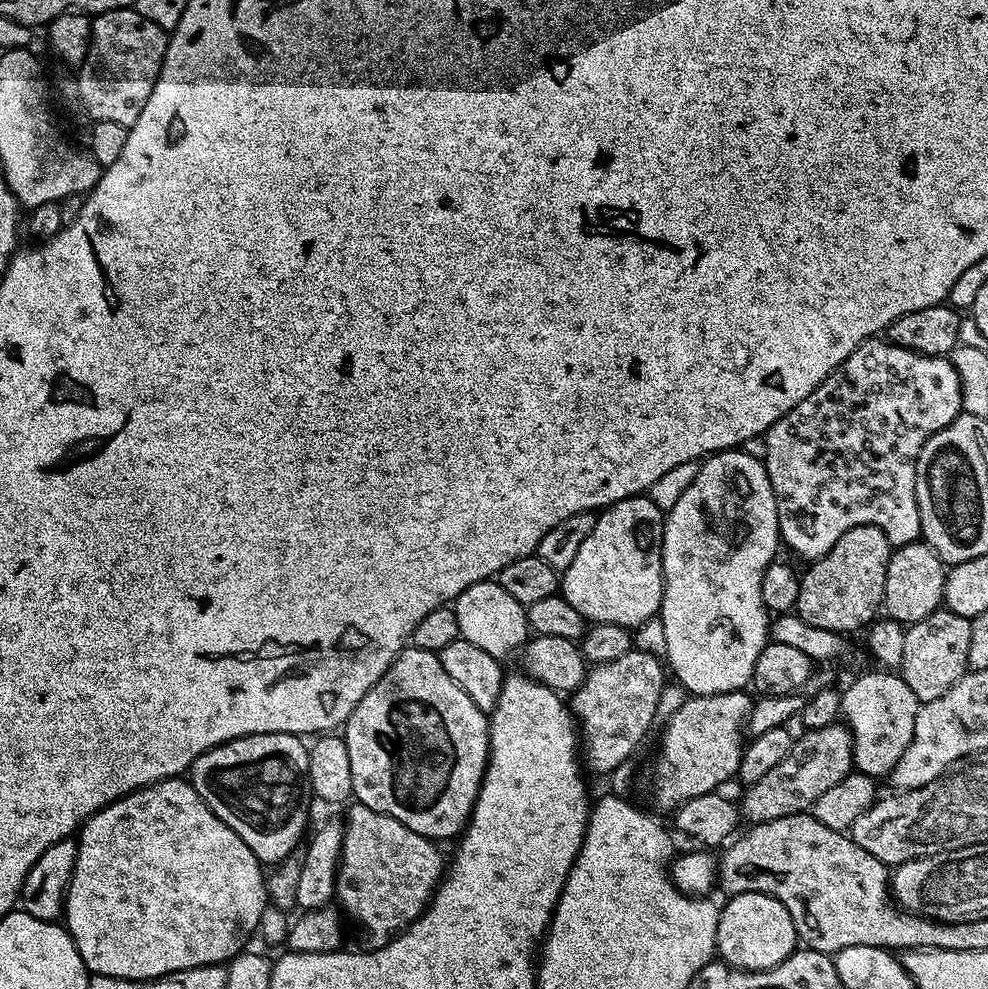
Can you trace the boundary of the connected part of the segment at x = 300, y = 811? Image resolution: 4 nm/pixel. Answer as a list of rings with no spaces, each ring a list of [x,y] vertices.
[[[291,732],[243,736],[210,749],[190,769],[190,782],[206,806],[268,866],[293,855],[305,839],[310,801],[308,748],[300,740],[303,739]]]

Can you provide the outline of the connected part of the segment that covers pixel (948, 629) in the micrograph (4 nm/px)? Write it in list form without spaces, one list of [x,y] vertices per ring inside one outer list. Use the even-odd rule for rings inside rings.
[[[941,610],[922,618],[922,622],[914,622],[906,628],[906,646],[902,649],[902,662],[898,669],[898,675],[904,679],[906,686],[914,690],[914,698],[918,698],[921,704],[934,702],[934,698],[942,698],[946,690],[950,690],[969,671],[968,655],[970,654],[970,626],[971,619],[962,614],[954,614],[947,610]]]

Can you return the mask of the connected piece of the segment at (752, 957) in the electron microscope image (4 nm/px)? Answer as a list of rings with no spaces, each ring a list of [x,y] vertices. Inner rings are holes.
[[[757,892],[738,894],[727,902],[728,905],[720,908],[716,935],[716,950],[723,963],[747,972],[761,972],[778,966],[791,952],[797,951],[796,927],[782,902]]]

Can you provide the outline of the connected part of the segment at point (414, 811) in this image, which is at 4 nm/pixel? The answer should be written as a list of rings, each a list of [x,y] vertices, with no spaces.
[[[411,646],[404,649],[382,678],[354,706],[342,728],[346,750],[350,750],[350,775],[354,777],[353,797],[387,816],[398,818],[428,840],[441,842],[459,837],[468,827],[480,783],[488,769],[489,717],[466,695],[466,690],[442,670],[435,652]]]

